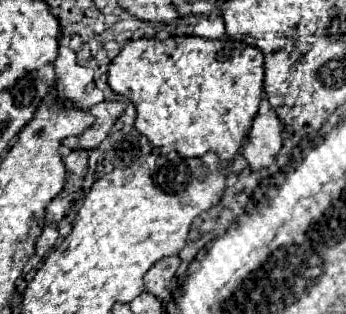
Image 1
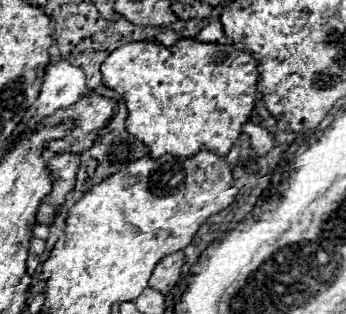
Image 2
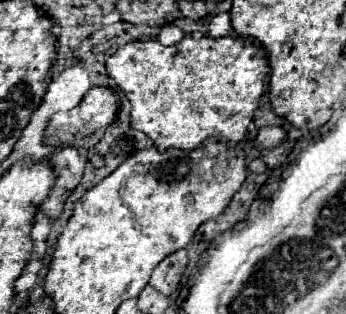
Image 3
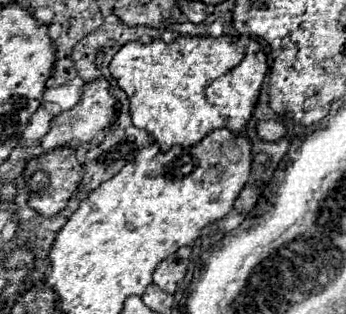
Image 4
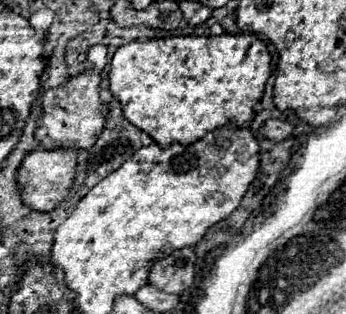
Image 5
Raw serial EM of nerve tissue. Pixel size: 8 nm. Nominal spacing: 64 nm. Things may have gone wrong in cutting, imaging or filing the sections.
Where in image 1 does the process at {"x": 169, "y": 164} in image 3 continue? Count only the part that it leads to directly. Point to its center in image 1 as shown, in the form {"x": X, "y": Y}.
{"x": 137, "y": 215}

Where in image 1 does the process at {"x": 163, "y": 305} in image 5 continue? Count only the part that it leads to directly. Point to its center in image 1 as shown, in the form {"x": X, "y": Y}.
{"x": 149, "y": 308}

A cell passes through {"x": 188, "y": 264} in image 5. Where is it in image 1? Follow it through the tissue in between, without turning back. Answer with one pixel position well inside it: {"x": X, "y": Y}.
{"x": 159, "y": 281}

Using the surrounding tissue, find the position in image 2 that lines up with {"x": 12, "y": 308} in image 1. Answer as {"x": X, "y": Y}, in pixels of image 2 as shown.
{"x": 24, "y": 308}

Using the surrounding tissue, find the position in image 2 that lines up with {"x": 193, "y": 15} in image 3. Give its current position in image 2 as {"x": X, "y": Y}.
{"x": 190, "y": 19}

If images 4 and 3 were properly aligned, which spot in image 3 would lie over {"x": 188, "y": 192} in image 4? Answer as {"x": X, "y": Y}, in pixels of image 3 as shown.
{"x": 186, "y": 190}

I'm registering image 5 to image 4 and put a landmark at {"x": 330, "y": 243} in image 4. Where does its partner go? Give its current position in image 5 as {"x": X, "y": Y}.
{"x": 327, "y": 241}

